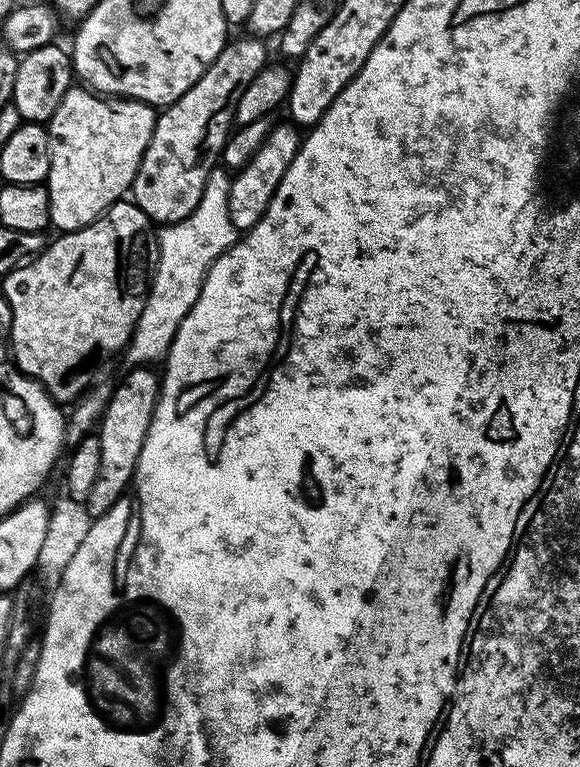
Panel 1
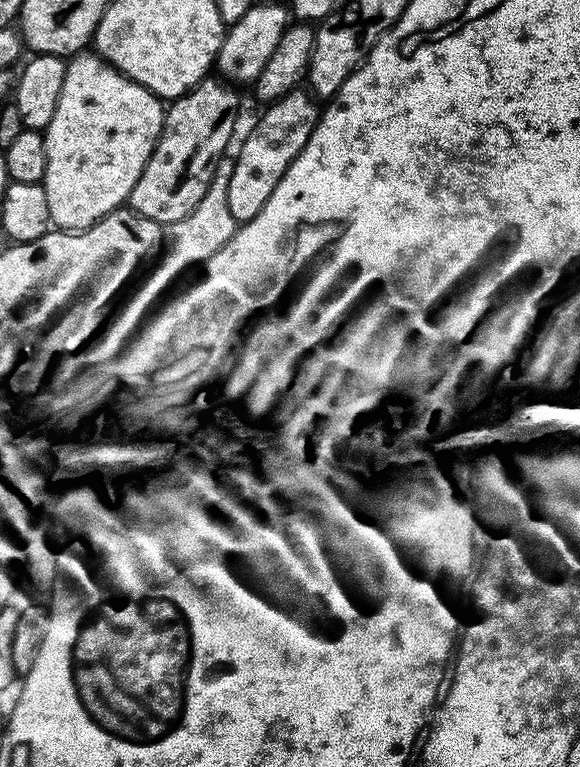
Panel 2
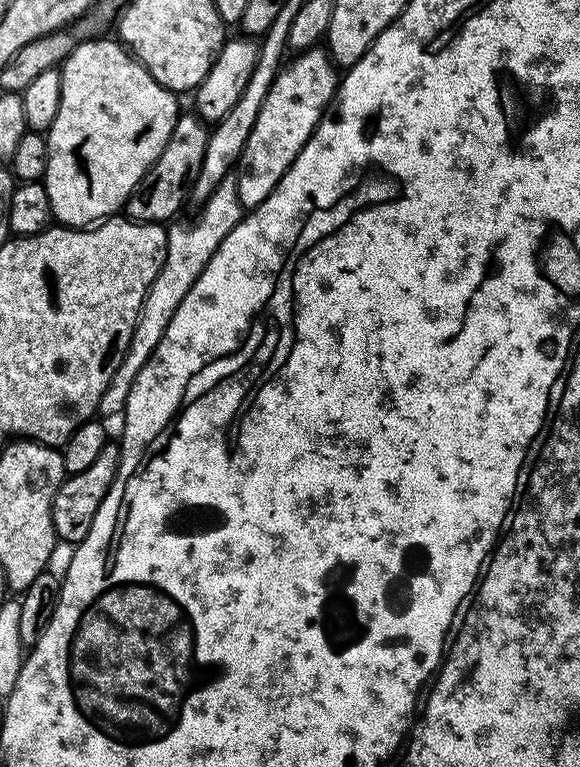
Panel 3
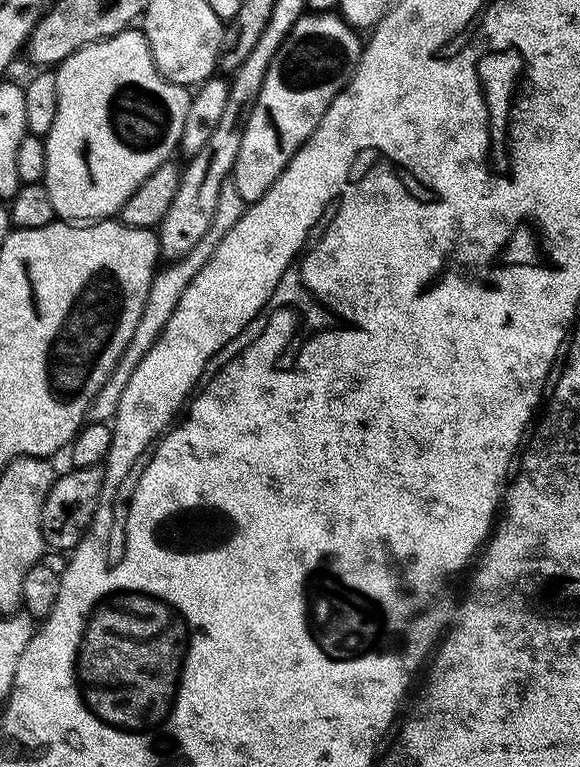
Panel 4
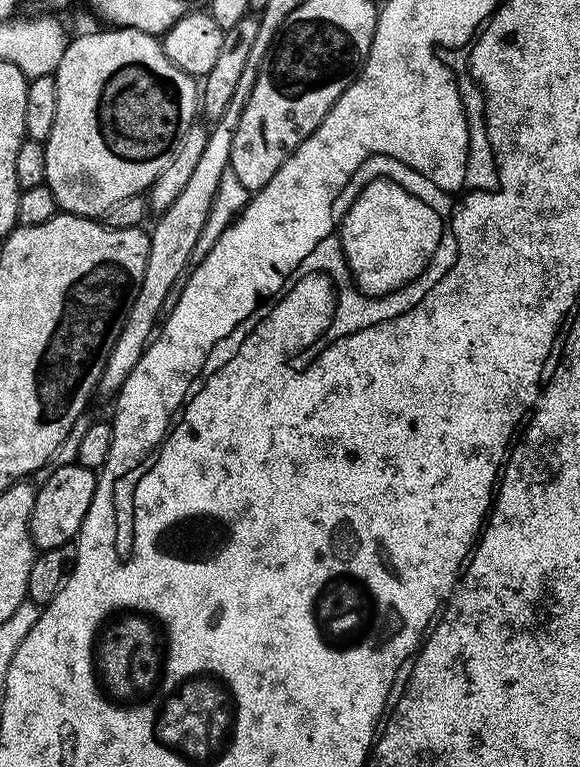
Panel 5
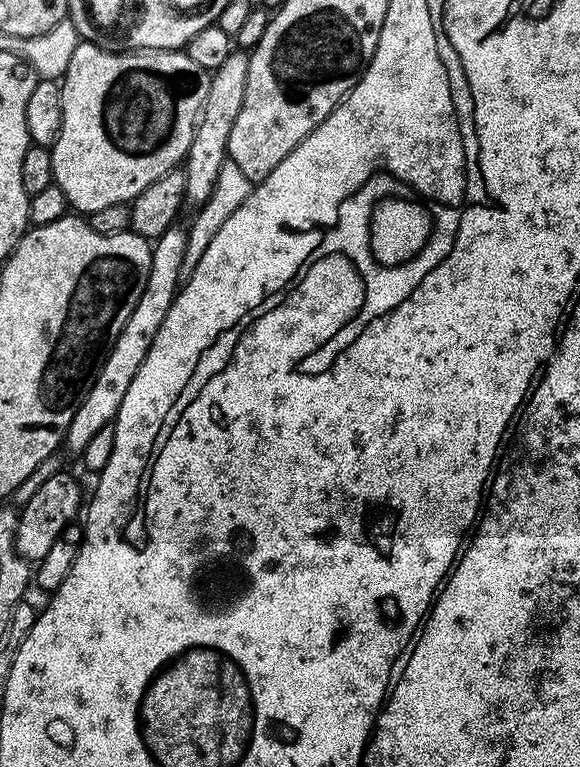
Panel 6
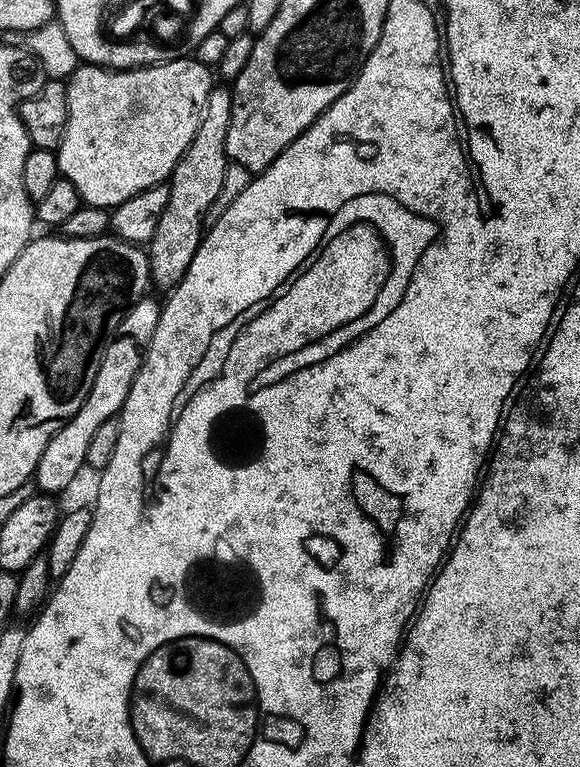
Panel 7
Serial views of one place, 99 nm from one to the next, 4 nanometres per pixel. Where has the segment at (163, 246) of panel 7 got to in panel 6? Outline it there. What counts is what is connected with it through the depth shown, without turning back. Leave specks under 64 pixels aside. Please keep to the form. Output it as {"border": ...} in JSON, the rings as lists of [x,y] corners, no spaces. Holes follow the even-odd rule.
{"border":[[[234,50],[226,58],[226,62],[222,62],[222,66],[211,69],[206,98],[202,102],[196,121],[194,138],[190,142],[187,156],[182,161],[185,178],[184,199],[189,205],[204,204],[214,190],[214,182],[218,182],[218,170],[222,170],[222,162],[228,154],[230,130],[234,130],[238,110],[242,110],[242,98],[246,94],[246,74],[250,70],[248,58],[247,51]]]}

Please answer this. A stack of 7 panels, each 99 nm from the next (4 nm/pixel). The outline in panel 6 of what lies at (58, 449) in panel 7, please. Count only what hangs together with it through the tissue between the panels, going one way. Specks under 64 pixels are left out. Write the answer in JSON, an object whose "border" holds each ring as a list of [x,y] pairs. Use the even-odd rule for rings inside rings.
{"border":[[[173,226],[166,230],[152,244],[152,261],[150,262],[150,278],[146,278],[146,290],[142,290],[142,298],[138,302],[135,314],[128,319],[112,347],[108,349],[94,379],[88,385],[88,391],[80,399],[80,405],[74,410],[74,418],[68,423],[66,448],[76,454],[83,454],[87,444],[94,439],[94,434],[102,430],[102,426],[113,423],[122,406],[122,398],[126,398],[126,389],[138,374],[138,366],[146,358],[150,346],[154,342],[154,334],[158,326],[162,326],[162,318],[170,310],[172,300],[180,287],[178,269],[182,266],[182,254],[186,254],[187,231],[183,227]]]}

